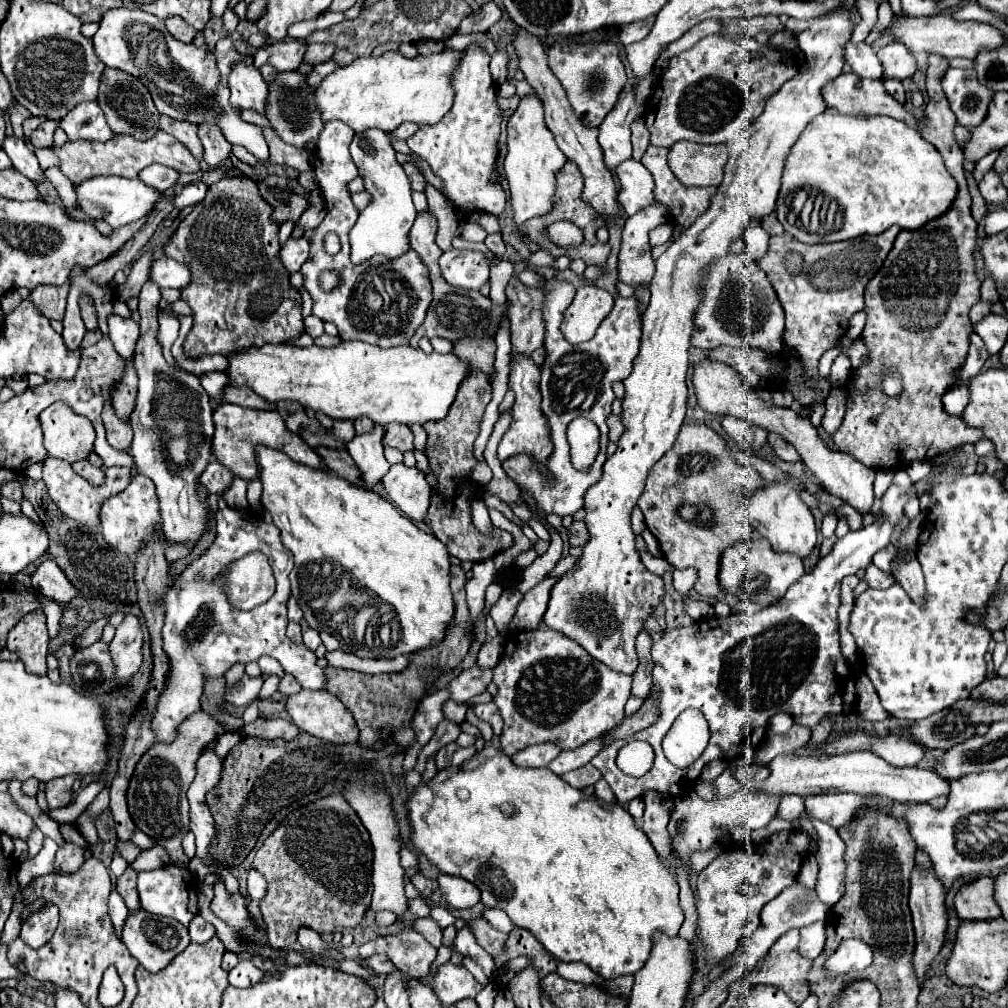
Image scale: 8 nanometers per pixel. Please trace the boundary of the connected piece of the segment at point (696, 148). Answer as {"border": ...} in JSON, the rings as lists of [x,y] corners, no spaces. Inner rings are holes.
{"border":[[[678,141],[676,145],[670,147],[668,163],[672,173],[684,183],[684,185],[694,185],[694,187],[718,187],[724,177],[724,165],[728,161],[728,147],[726,145],[698,145],[698,143],[686,143]]]}

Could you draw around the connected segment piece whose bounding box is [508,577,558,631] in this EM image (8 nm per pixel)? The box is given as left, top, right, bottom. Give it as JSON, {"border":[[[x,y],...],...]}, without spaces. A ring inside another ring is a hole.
{"border":[[[544,577],[536,587],[532,587],[524,599],[520,601],[516,615],[512,619],[512,625],[508,627],[508,631],[512,629],[534,629],[536,623],[542,621],[546,607],[548,607],[548,599],[550,599],[550,591],[552,585],[556,583],[556,577]]]}

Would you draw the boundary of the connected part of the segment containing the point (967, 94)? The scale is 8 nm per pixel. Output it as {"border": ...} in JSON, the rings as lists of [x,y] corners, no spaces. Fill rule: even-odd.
{"border":[[[948,69],[942,77],[942,87],[958,125],[966,129],[974,129],[984,121],[996,93],[978,81],[976,69]]]}

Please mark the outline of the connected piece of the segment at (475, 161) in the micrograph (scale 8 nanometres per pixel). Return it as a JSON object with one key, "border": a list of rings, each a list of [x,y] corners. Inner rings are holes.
{"border":[[[468,47],[452,79],[456,99],[450,113],[444,115],[444,119],[436,125],[420,125],[418,131],[406,141],[408,147],[414,153],[420,153],[420,157],[426,159],[432,171],[444,181],[444,195],[452,205],[458,207],[458,215],[464,215],[464,203],[472,203],[476,209],[490,209],[492,215],[500,215],[508,199],[504,187],[490,181],[492,173],[498,171],[496,145],[500,137],[502,115],[500,107],[496,105],[498,93],[488,63],[488,53],[484,53],[480,47]]]}

